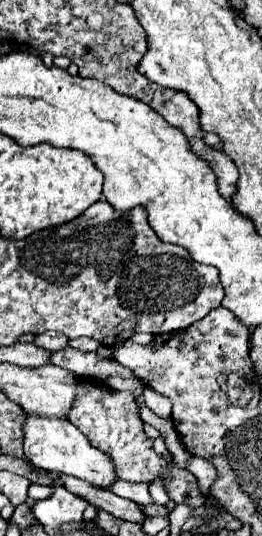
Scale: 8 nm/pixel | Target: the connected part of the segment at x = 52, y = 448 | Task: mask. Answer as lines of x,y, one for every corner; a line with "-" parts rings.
24,414
24,456
30,460
32,466
42,468
42,470
56,470
86,482
92,482
94,486
108,486
112,482
116,482
116,472
112,470
112,460
106,454
100,454
98,450
94,450
94,446
88,446
88,440
84,438
84,434
80,434
80,430
76,430
76,426
72,426
66,418
52,418
52,416
38,416
38,414

